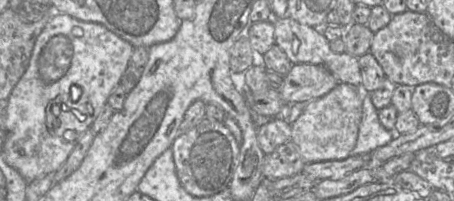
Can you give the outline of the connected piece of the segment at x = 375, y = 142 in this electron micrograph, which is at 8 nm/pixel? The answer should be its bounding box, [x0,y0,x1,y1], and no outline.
[352,93,396,155]

